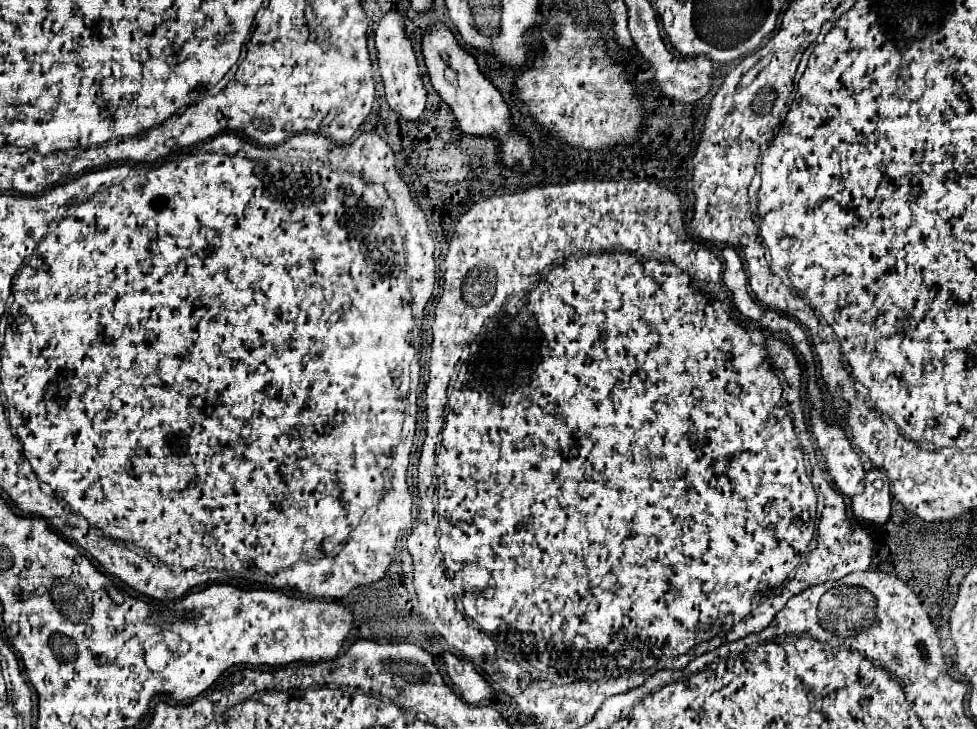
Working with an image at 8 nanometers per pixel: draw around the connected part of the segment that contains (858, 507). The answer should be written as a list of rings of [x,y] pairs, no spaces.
[[[872,469],[864,477],[864,491],[858,497],[852,497],[852,513],[858,521],[870,521],[880,527],[890,517],[890,491],[888,477]]]

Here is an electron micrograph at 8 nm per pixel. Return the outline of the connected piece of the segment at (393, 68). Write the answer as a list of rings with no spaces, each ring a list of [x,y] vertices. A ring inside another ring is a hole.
[[[398,11],[386,13],[378,23],[374,41],[376,41],[376,49],[378,49],[378,65],[380,65],[380,75],[382,75],[382,83],[386,89],[386,99],[388,99],[390,109],[394,109],[396,113],[400,113],[402,117],[406,117],[410,121],[416,121],[424,111],[426,89],[420,79],[418,61],[416,61],[412,43],[404,31],[404,17]]]

